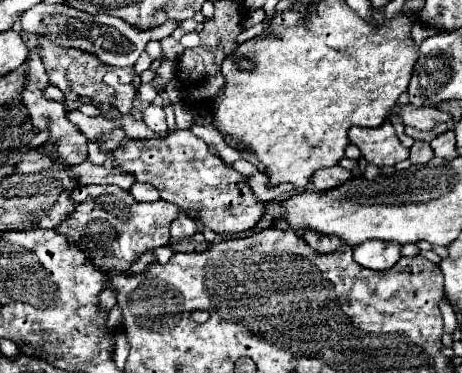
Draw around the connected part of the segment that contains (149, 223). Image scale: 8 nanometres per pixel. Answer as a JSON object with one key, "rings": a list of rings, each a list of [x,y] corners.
{"rings":[[[80,186],[72,192],[76,202],[74,212],[58,224],[58,232],[78,246],[94,264],[106,274],[126,272],[146,250],[166,246],[170,240],[170,222],[178,216],[178,206],[166,200],[142,204],[132,198],[128,190],[118,186]]]}

